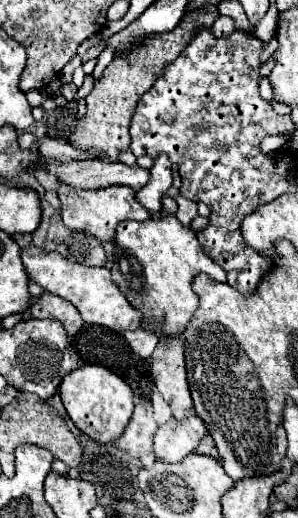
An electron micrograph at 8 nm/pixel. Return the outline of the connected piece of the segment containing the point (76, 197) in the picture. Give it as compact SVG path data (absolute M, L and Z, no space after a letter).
M64 182L58 186L58 198L60 198L60 212L64 218L64 224L70 230L84 230L96 236L102 242L112 242L116 234L116 226L122 220L146 220L150 214L140 206L136 200L136 192L128 186L108 186L98 190L78 190Z

